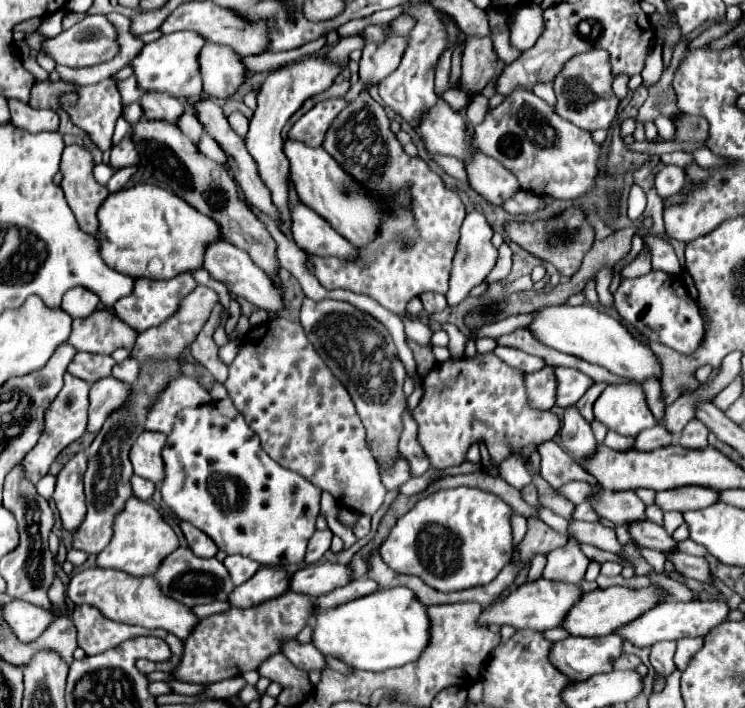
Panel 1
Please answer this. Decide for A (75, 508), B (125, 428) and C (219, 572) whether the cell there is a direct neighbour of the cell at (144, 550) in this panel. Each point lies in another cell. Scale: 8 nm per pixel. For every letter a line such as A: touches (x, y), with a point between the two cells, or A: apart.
A: apart
B: touches (112, 525)
C: touches (164, 559)

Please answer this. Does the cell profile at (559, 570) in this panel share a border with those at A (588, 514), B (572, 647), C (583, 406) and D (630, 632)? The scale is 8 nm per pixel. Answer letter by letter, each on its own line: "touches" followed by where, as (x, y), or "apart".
A: apart
B: apart
C: apart
D: apart

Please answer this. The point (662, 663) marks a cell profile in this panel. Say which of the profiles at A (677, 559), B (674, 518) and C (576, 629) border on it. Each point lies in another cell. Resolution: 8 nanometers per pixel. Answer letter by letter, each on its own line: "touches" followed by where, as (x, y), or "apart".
A: apart
B: apart
C: apart

